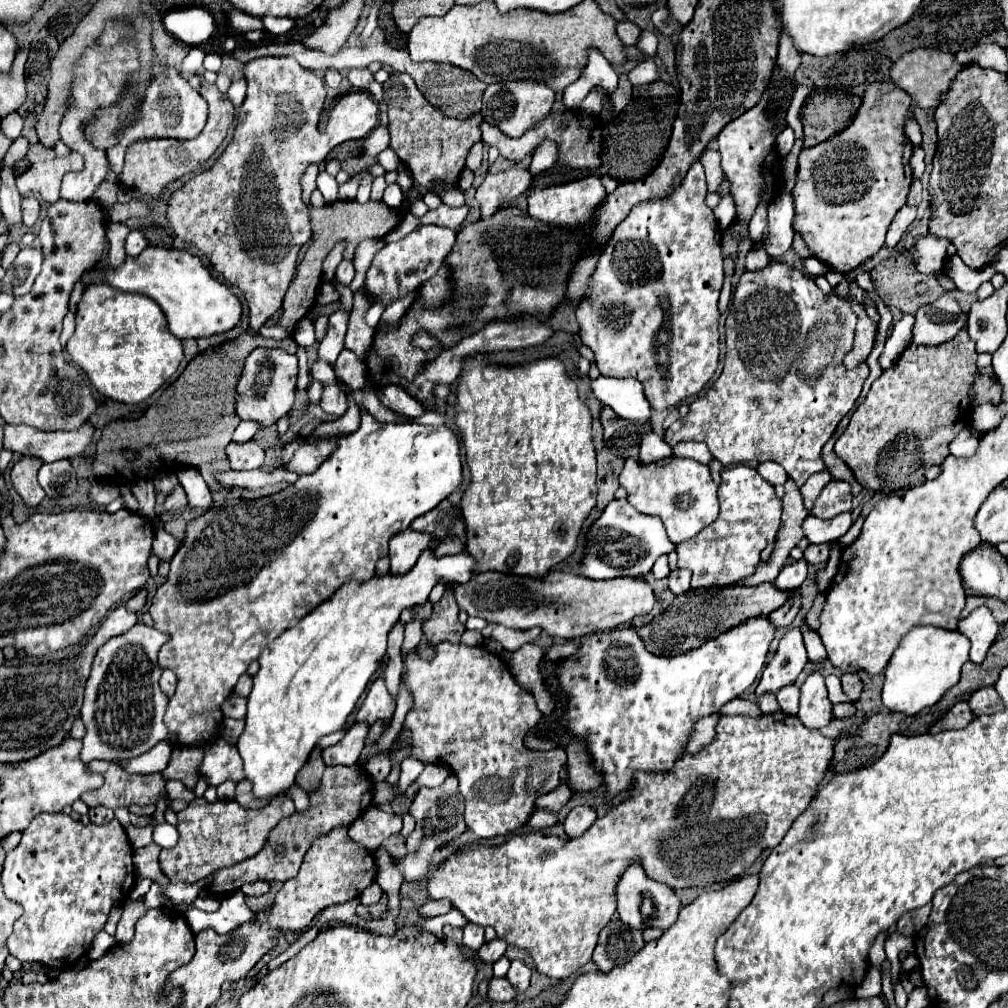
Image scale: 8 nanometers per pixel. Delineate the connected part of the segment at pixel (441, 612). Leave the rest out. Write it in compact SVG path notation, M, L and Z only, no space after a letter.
M447 587L443 593L443 599L433 607L431 619L423 623L423 637L421 637L419 649L415 649L421 659L431 661L431 647L443 641L459 643L461 635L465 633L465 625L457 619L457 613L459 613L459 607L455 605L453 589Z

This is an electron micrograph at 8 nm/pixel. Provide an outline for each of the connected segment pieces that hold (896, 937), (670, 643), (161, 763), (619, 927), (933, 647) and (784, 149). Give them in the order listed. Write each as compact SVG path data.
M897 931L891 933L891 935L887 935L887 939L885 939L885 953L887 953L887 959L891 963L890 972L893 985L900 977L899 953L901 951L911 953L913 951L913 939L911 937L905 937L905 935L897 933Z
M759 585L759 587L711 587L711 589L691 589L683 595L677 595L675 601L657 617L653 617L653 631L639 631L645 649L653 655L677 655L687 653L691 649L701 647L709 639L725 633L727 629L739 625L747 617L769 615L783 601L787 601L791 593L779 593L775 585Z
M161 741L147 753L143 753L131 761L119 761L119 763L131 773L157 773L167 767L167 763L171 759L171 751L173 751L171 741Z
M615 919L611 921L599 935L599 943L593 951L593 963L601 973L609 973L613 967L625 965L631 957L643 949L645 941L641 937L641 931L631 929L629 925Z
M915 625L907 637L903 635L885 669L883 705L889 711L899 711L909 717L921 713L925 707L933 707L945 691L959 681L965 661L969 661L969 641L959 631L945 631L933 625Z
M789 126L786 127L777 136L776 147L778 149L779 154L782 155L782 157L785 157L789 154L795 140L796 140L796 137L795 137L794 131Z

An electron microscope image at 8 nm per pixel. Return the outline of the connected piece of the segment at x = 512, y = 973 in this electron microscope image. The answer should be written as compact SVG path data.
M511 961L507 979L511 981L511 985L517 991L525 991L527 985L529 985L529 979L531 979L531 967L527 963L523 963L523 961Z

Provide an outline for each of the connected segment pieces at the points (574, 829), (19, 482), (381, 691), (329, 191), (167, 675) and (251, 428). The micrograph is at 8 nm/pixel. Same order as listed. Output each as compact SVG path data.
M577 805L569 811L567 819L563 821L563 827L565 827L565 833L567 837L579 837L581 833L585 833L597 819L597 811L595 807L591 805Z
M21 457L11 469L11 483L13 483L15 491L23 497L27 507L37 507L45 497L45 491L41 489L39 481L37 481L37 469L41 465L43 465L43 461L39 461L39 459Z
M379 677L371 683L367 697L355 715L355 721L367 723L369 727L377 721L391 723L393 711L395 711L395 699L389 695L389 691L385 687L385 679Z
M319 173L319 177L317 177L317 189L321 191L321 195L325 197L325 201L327 203L335 203L339 197L337 197L337 181L335 181L335 177L331 177L329 173Z
M163 669L161 675L161 689L171 697L175 693L175 685L177 685L177 675L171 669Z
M241 421L239 427L233 433L233 441L251 441L253 435L259 431L259 427L255 425L255 421Z

